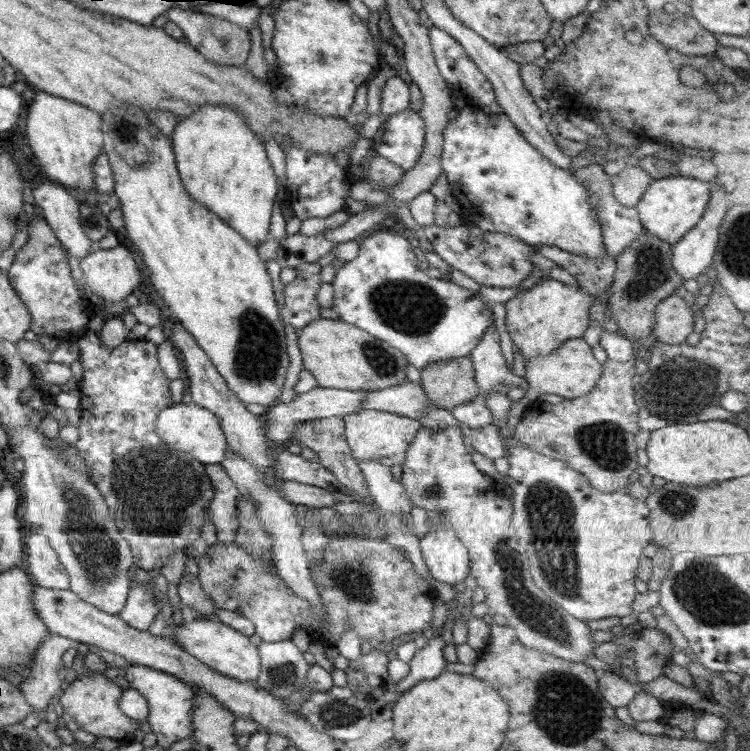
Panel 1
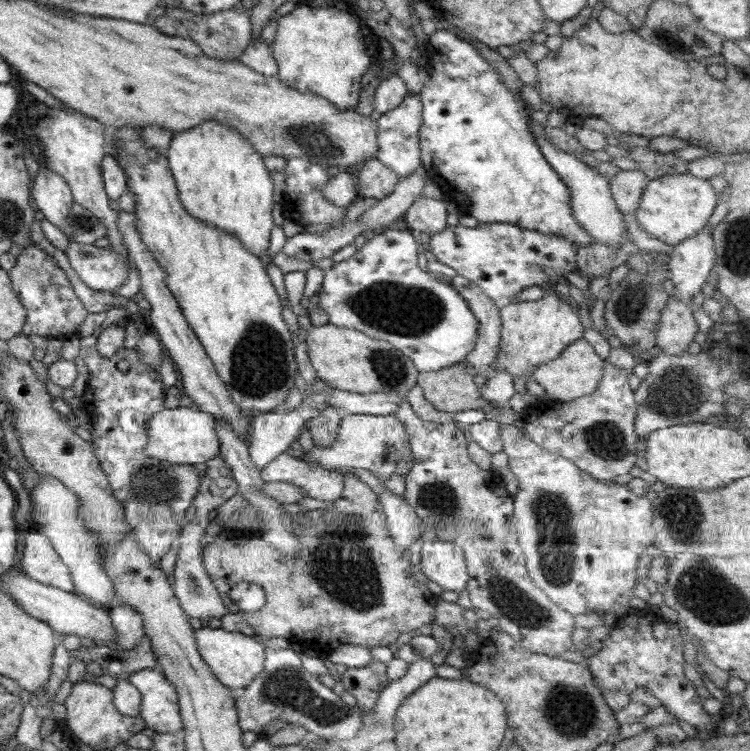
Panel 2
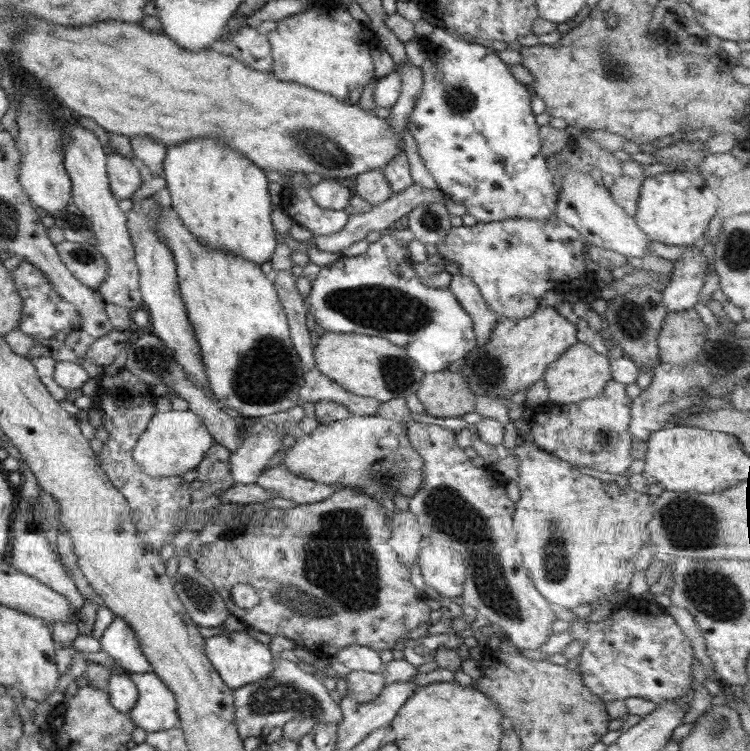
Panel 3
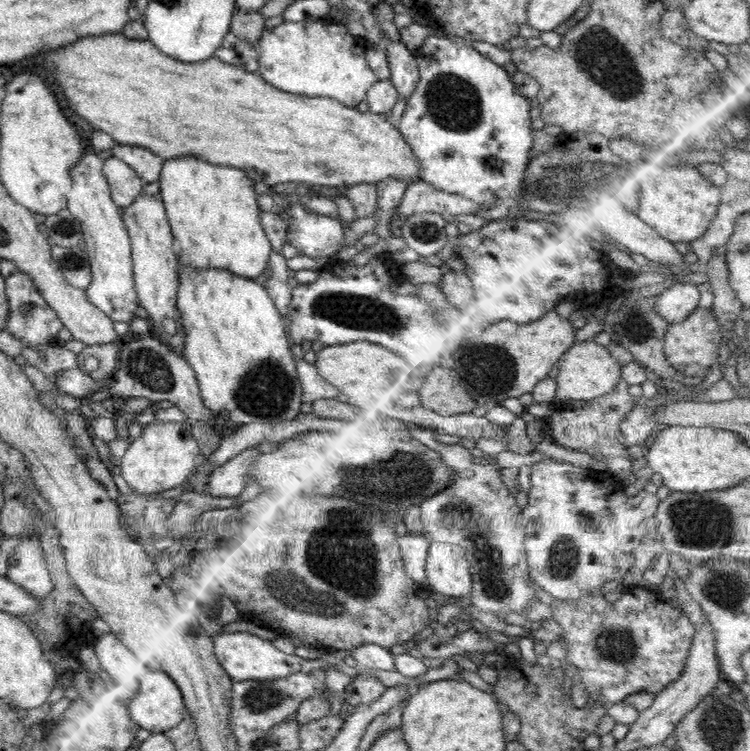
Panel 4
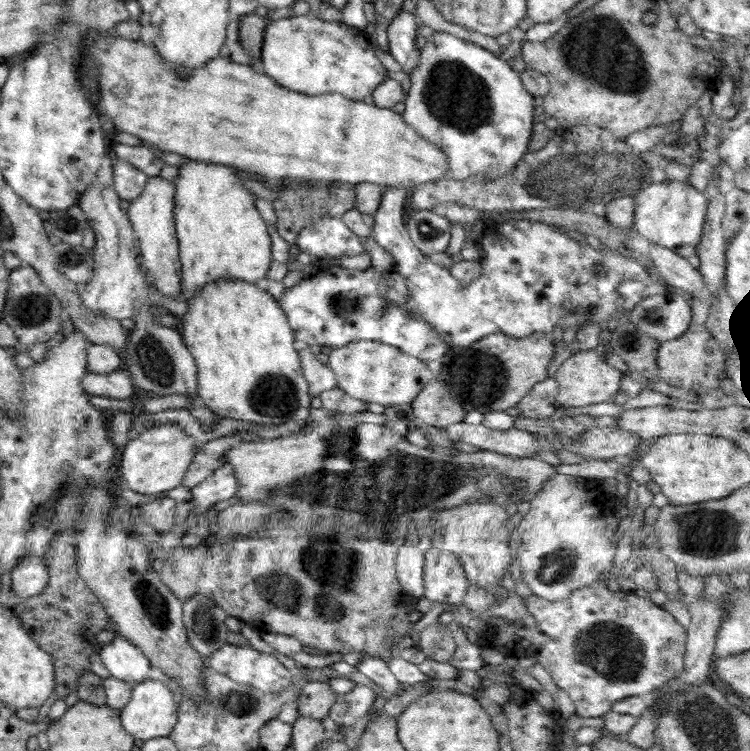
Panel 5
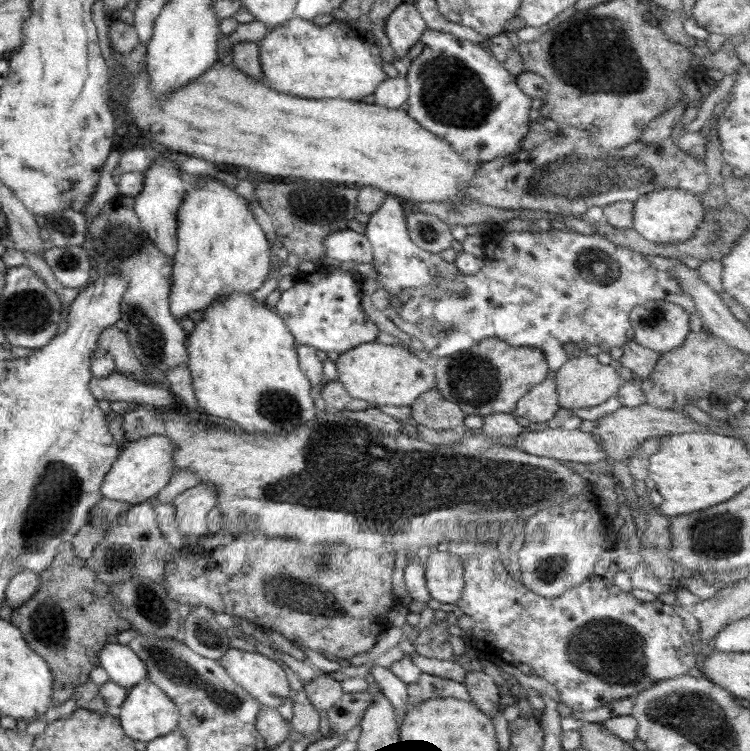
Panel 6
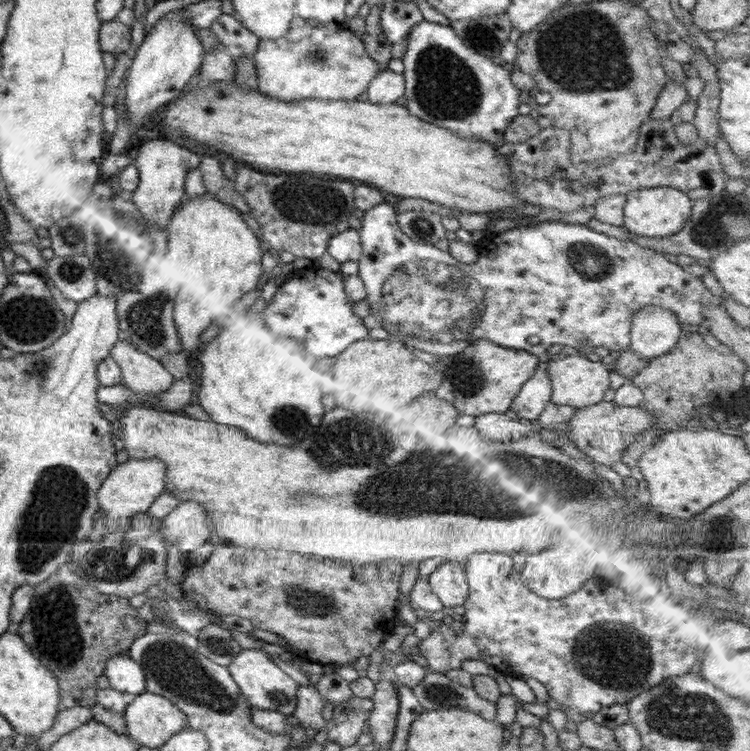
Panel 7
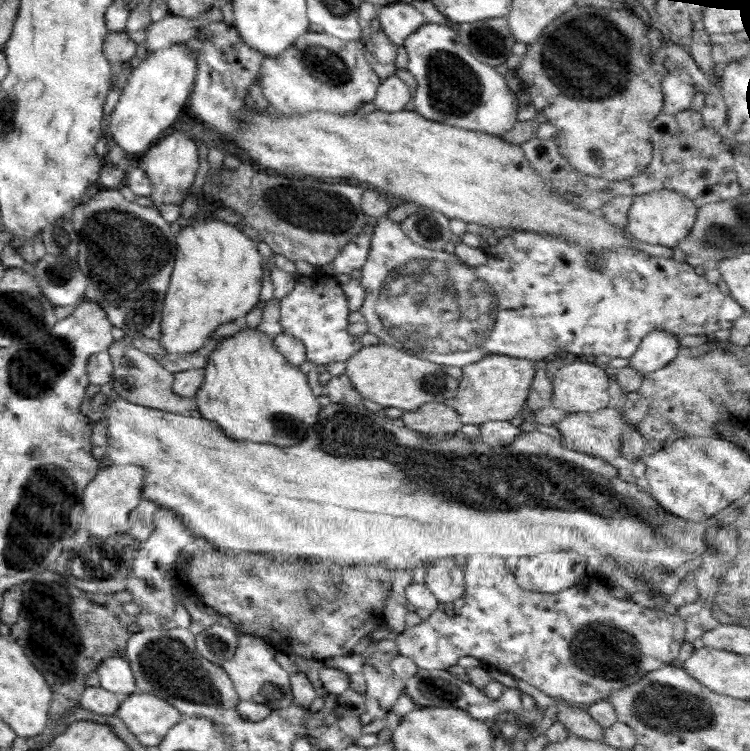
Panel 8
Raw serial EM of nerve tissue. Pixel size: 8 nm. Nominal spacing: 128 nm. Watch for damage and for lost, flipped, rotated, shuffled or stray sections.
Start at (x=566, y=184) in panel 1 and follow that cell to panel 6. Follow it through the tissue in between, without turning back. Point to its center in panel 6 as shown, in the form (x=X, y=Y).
(x=458, y=91)

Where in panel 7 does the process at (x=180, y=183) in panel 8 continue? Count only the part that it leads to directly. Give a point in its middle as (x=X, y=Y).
(x=161, y=165)

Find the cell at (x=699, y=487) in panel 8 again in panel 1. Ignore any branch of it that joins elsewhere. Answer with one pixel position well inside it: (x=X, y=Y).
(x=694, y=454)

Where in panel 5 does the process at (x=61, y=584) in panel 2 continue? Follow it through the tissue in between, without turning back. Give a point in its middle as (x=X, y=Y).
(x=30, y=576)

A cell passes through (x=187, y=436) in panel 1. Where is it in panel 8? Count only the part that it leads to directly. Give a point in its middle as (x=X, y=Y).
(x=108, y=500)

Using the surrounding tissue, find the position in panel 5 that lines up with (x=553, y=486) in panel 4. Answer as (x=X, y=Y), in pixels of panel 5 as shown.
(x=548, y=491)

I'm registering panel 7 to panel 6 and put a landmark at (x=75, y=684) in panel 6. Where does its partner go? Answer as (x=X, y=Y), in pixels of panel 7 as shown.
(x=81, y=689)

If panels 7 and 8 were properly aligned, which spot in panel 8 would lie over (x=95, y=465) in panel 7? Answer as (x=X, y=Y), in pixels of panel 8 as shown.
(x=89, y=460)

